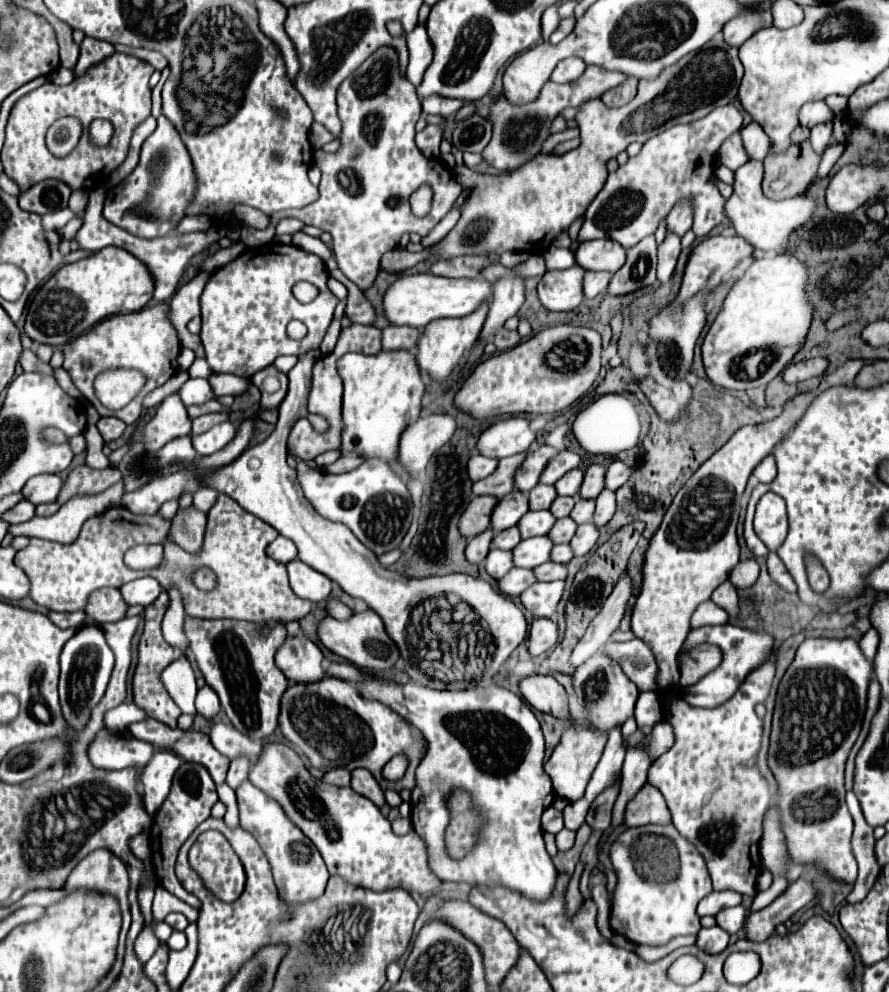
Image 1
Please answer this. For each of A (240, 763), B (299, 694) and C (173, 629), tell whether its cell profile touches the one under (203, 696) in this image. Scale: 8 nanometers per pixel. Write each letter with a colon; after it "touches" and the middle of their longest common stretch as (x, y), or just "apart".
A: apart
B: apart
C: apart

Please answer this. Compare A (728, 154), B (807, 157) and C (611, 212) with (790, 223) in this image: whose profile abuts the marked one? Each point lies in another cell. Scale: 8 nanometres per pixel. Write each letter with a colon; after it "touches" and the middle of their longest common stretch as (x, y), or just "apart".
A: touches (742, 165)
B: touches (773, 198)
C: touches (725, 210)

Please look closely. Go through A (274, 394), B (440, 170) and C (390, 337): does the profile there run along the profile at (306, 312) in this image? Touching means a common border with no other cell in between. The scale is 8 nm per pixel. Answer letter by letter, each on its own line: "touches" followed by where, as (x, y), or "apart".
A: touches (260, 370)
B: touches (260, 246)
C: apart

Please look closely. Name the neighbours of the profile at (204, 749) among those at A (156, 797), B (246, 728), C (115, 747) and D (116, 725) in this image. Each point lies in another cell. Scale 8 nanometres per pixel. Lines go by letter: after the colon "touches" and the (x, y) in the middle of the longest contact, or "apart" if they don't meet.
A: touches (172, 752)
B: apart
C: touches (146, 742)
D: touches (136, 722)

